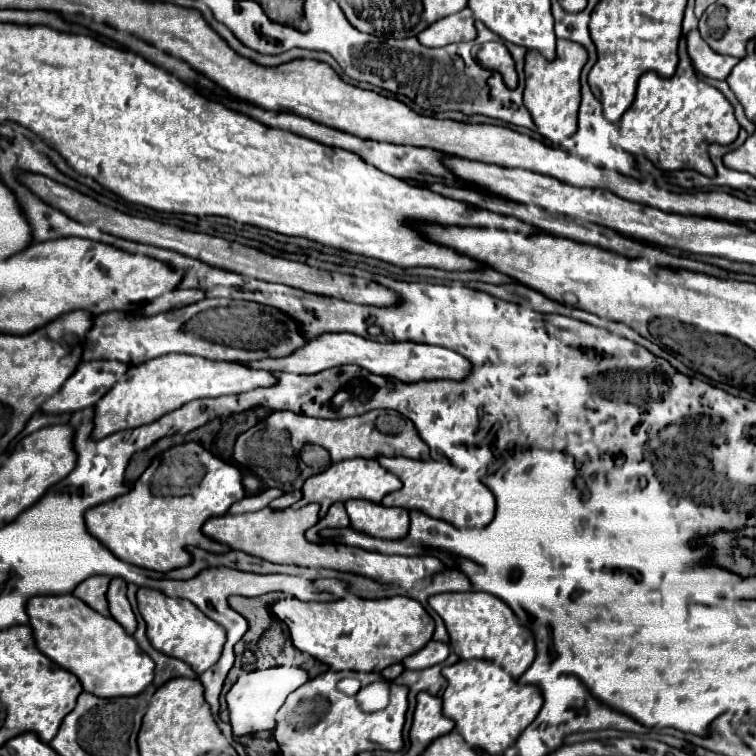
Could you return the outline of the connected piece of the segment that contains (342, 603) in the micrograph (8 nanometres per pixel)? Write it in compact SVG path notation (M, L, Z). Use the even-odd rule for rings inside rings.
M346 595L330 603L304 603L286 597L272 607L274 615L290 629L292 643L302 653L312 655L334 671L374 671L400 663L404 657L420 651L434 633L434 619L410 597L360 599Z

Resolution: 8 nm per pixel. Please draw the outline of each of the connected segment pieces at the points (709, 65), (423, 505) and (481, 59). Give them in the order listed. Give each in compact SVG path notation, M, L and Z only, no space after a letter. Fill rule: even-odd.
M696 29L686 35L686 41L688 41L688 55L694 63L694 69L704 77L726 79L730 75L732 67L738 63L736 57L714 53Z
M380 457L378 463L400 477L402 489L386 495L380 503L384 507L418 509L434 519L442 519L454 527L486 527L494 519L496 501L492 491L474 475L452 467L448 461L414 461L406 457Z
M484 43L478 51L478 63L490 71L498 71L504 77L504 83L514 89L518 85L518 75L514 69L514 59L502 43Z

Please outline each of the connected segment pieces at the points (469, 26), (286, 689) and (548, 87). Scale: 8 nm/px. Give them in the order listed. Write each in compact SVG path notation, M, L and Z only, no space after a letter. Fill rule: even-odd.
M466 7L454 15L448 15L436 21L432 27L424 29L418 35L418 41L426 47L444 47L458 41L472 41L476 37L474 29L474 15Z
M270 667L262 671L252 671L252 673L242 673L238 681L230 687L226 693L226 703L228 703L228 713L230 713L230 727L234 737L256 733L256 731L272 731L274 729L274 715L286 701L286 697L304 685L308 681L308 673L300 667Z
M566 39L558 41L558 55L554 61L546 61L536 51L526 53L524 105L534 119L536 131L554 145L576 133L576 113L580 105L580 71L586 65L586 61L586 49Z

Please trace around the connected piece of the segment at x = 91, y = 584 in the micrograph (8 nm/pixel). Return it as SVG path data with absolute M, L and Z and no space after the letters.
M94 575L94 577L84 579L72 593L78 599L82 599L86 605L90 605L94 611L98 611L102 615L110 615L108 613L108 601L106 601L108 583L110 583L110 577Z

